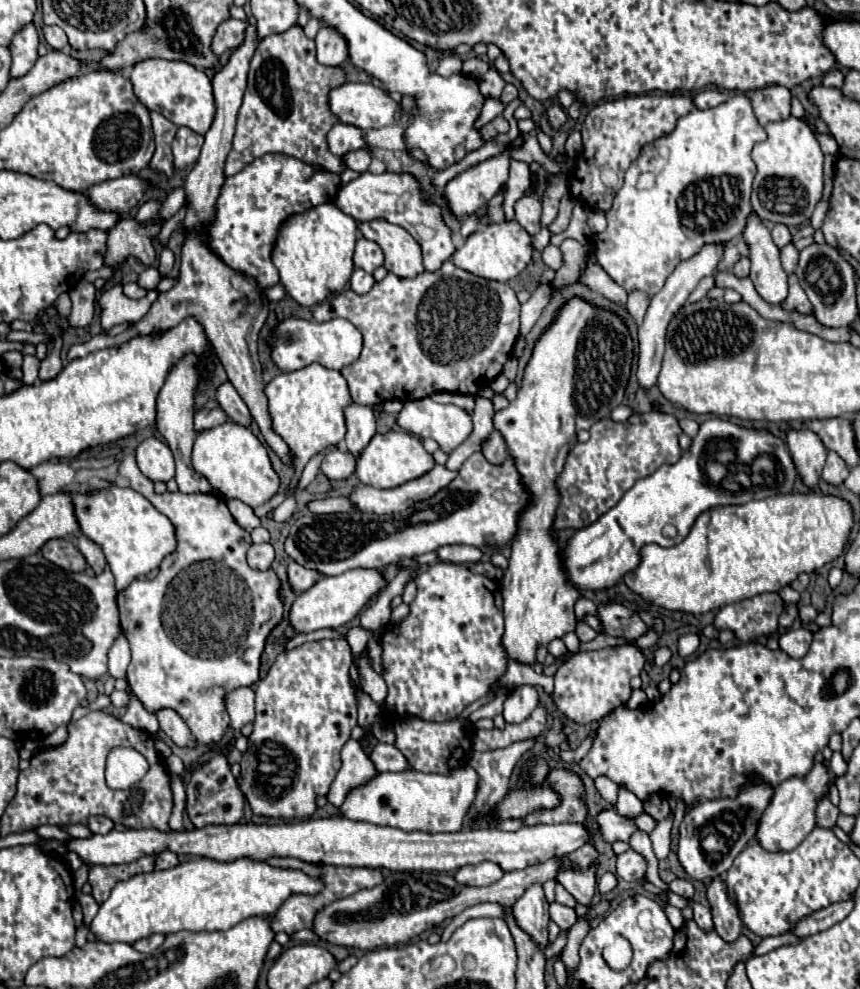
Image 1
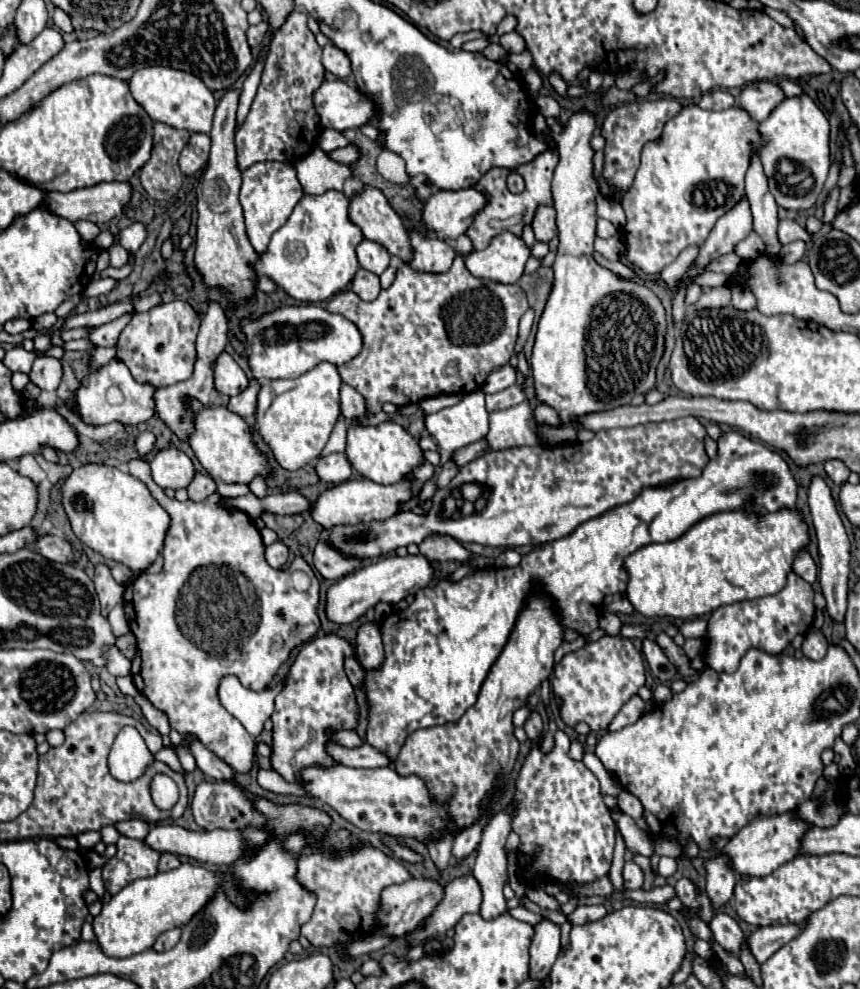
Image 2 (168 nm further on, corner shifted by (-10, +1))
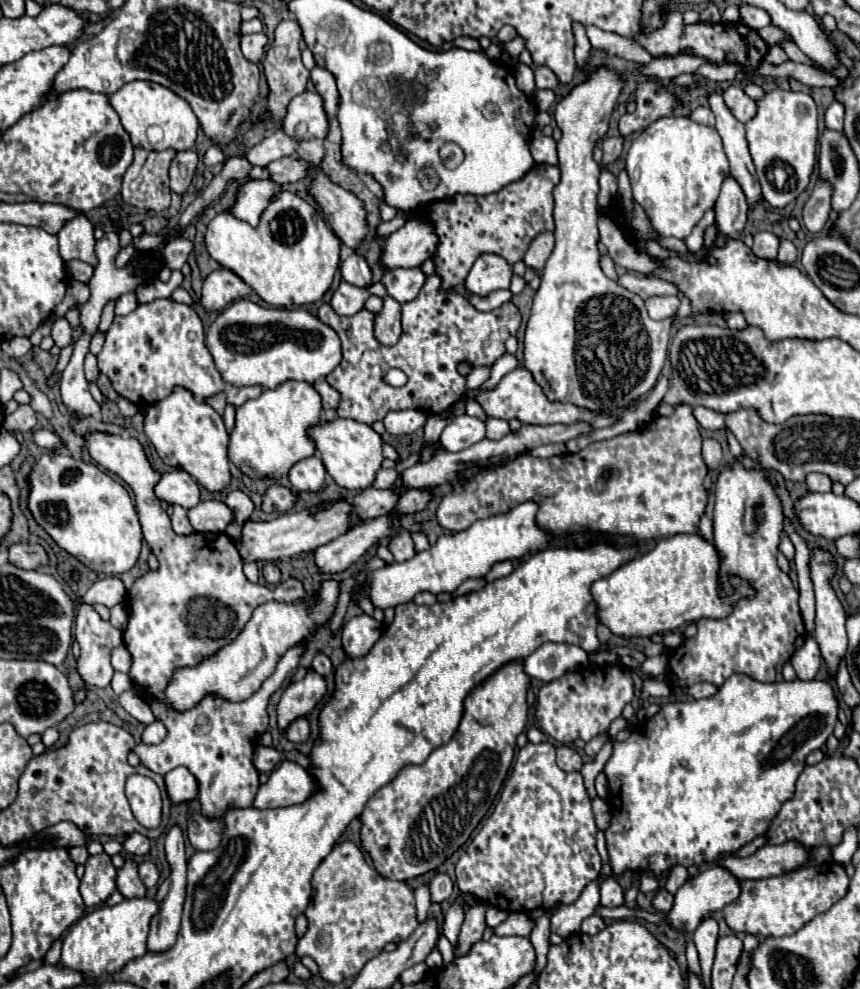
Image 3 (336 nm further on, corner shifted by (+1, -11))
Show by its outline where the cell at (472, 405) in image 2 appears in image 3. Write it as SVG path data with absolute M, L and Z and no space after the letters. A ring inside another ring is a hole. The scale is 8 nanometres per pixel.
M460 415L450 425L446 425L446 429L440 435L440 445L446 451L462 451L482 439L484 439L484 421L470 415Z

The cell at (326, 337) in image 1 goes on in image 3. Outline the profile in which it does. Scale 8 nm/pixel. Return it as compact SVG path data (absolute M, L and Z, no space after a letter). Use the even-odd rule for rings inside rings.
M240 299L220 311L206 333L206 347L218 371L230 385L260 385L274 389L286 381L314 383L342 361L336 331L304 309L264 309Z

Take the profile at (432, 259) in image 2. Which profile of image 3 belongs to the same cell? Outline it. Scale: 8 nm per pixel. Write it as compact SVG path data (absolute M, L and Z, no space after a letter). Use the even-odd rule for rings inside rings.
M396 267L394 271L386 271L382 277L382 283L388 289L388 295L394 297L398 303L416 299L424 281L426 281L426 275L422 273L420 267L412 267L412 269Z

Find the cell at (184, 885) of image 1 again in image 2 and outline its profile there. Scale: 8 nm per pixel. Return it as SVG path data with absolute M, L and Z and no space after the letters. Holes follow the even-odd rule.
M183 863L173 871L129 883L129 887L123 887L117 895L113 895L93 919L93 929L101 951L109 957L129 957L151 949L163 931L183 927L197 911L201 911L201 907L215 895L217 887L223 887L229 899L233 899L233 903L239 907L251 903L251 897L243 897L235 889L229 875L221 875L221 871L211 871L207 867L195 867L191 863Z

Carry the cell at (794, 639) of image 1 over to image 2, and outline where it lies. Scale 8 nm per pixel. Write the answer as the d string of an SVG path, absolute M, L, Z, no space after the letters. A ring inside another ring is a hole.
M809 631L805 635L803 647L801 647L805 657L809 657L813 661L821 661L825 657L827 649L829 649L829 641L825 639L825 635L821 631Z

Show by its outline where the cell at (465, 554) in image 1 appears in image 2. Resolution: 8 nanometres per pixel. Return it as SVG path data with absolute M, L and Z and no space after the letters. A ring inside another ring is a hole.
M433 533L429 537L425 537L419 543L419 551L435 561L435 563L445 563L445 561L459 561L459 563L467 563L469 561L469 551L465 547L461 547L455 539L441 535L441 533Z

